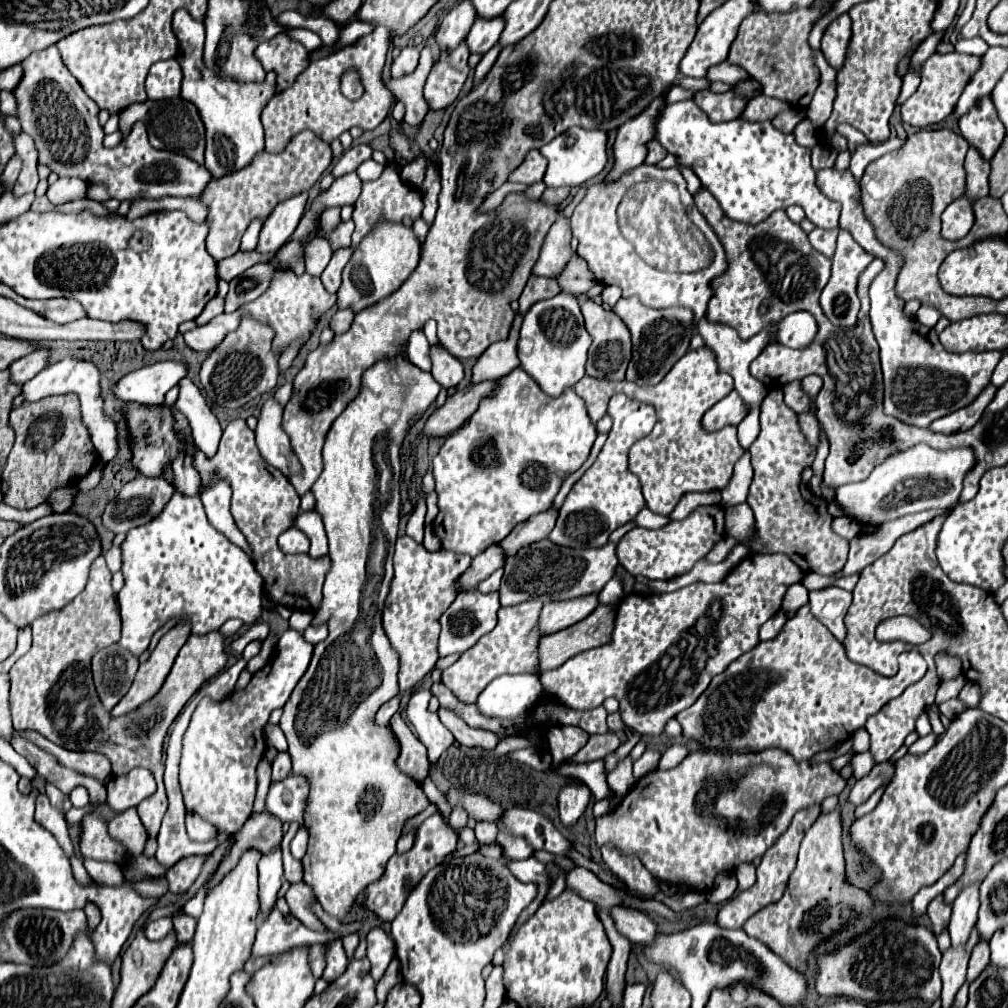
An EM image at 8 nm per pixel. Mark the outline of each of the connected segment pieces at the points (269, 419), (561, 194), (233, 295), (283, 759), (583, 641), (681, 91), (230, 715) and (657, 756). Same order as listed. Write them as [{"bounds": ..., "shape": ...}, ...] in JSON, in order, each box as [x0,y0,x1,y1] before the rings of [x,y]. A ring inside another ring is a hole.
[{"bounds":[255,398,301,476],"shape":[[[269,398],[261,406],[261,414],[255,428],[257,446],[261,450],[261,456],[271,466],[281,470],[285,476],[299,474],[301,466],[295,454],[291,452],[289,438],[281,426],[281,418],[283,418],[283,406],[275,398]]]},{"bounds":[543,186,571,204],"shape":[[[563,186],[563,188],[547,188],[545,192],[543,192],[543,198],[551,204],[563,204],[567,198],[569,198],[569,192],[571,192],[571,188],[567,188],[567,186]]]},{"bounds":[225,260,291,312],"shape":[[[269,260],[269,262],[255,264],[245,274],[233,278],[229,282],[229,294],[225,298],[225,312],[235,312],[239,306],[259,298],[269,288],[271,276],[275,274],[275,268],[291,270],[291,266],[287,266],[287,264]]]},{"bounds":[271,752,291,782],"shape":[[[279,752],[275,762],[273,762],[273,778],[271,778],[271,782],[285,780],[287,774],[291,774],[291,758],[289,758],[287,752]]]},{"bounds":[539,604,617,672],"shape":[[[601,604],[593,610],[593,614],[589,614],[585,620],[577,622],[575,626],[543,636],[539,644],[541,672],[561,666],[565,660],[569,660],[571,656],[577,656],[579,652],[609,644],[615,612],[617,612],[617,606]]]},{"bounds":[666,85,694,104],"shape":[[[674,85],[667,94],[666,104],[673,104],[680,100],[691,99],[694,96],[692,90],[686,90],[679,85]]]},{"bounds":[179,628,313,834],"shape":[[[293,628],[281,634],[275,650],[277,652],[271,660],[269,674],[267,668],[261,668],[253,674],[245,688],[235,690],[225,700],[203,698],[195,708],[191,724],[183,736],[179,780],[185,808],[227,834],[239,832],[247,816],[251,816],[257,788],[255,770],[265,752],[263,728],[269,720],[269,714],[275,708],[285,706],[293,688],[305,674],[313,654],[313,646],[305,642],[305,638]]]},{"bounds":[633,750,661,778],"shape":[[[647,750],[647,752],[633,764],[633,776],[635,776],[635,778],[641,778],[641,776],[645,776],[647,772],[655,770],[657,764],[659,764],[659,760],[661,760],[661,752],[657,752],[657,750]]]}]

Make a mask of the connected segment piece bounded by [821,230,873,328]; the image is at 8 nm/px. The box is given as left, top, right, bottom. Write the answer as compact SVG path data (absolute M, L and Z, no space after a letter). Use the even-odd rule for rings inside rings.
M841 230L839 242L837 242L837 252L833 256L833 272L827 282L827 286L821 292L821 308L827 314L829 322L839 326L839 328L851 328L857 324L857 312L859 312L859 298L857 298L857 278L867 268L867 264L873 260L869 252L865 252L849 232Z

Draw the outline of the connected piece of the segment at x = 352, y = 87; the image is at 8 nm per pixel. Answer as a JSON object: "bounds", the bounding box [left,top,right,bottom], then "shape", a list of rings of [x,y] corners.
{"bounds":[341,70,363,100],"shape":[[[347,70],[341,76],[341,92],[343,96],[347,96],[349,100],[357,100],[363,94],[363,84],[359,80],[359,74],[355,70]]]}

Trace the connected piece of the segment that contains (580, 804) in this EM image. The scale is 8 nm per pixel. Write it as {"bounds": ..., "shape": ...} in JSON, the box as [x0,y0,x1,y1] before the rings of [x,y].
{"bounds":[557,784,591,826],"shape":[[[569,784],[559,790],[557,806],[563,826],[573,826],[585,812],[591,798],[591,790],[585,784]]]}

